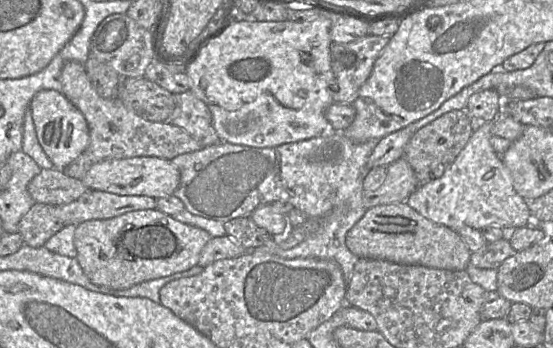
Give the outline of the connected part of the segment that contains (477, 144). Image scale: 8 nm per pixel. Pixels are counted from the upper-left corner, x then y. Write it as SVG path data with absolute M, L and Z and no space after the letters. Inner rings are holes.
M492 122L478 123L478 127L453 164L440 178L419 186L407 199L408 205L432 222L455 230L461 227L472 227L481 231L487 226L498 226L510 232L527 226L532 220L530 209L526 199L515 190L510 171L491 145L491 130Z

